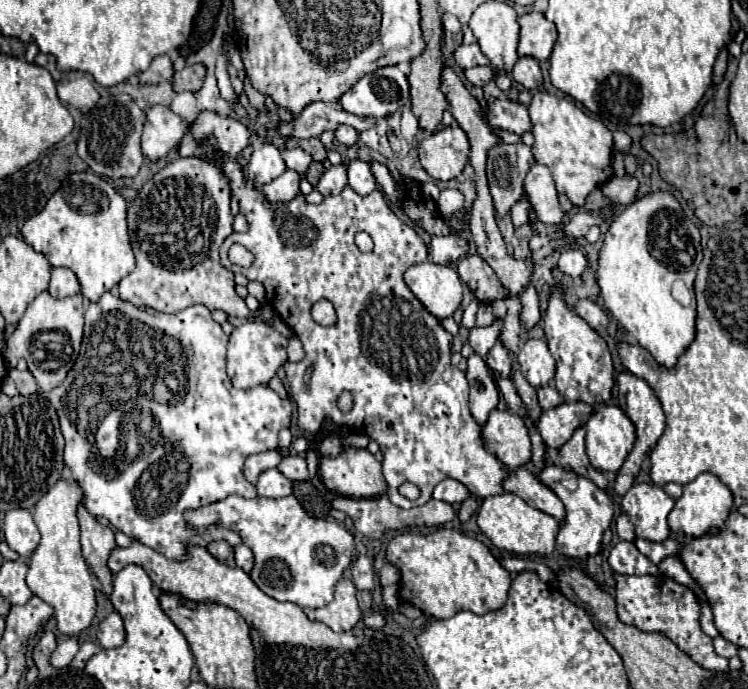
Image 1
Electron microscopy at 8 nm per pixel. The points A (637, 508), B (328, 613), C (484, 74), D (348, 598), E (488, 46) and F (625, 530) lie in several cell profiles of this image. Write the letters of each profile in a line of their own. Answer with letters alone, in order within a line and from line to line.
A
B D
C
E
F

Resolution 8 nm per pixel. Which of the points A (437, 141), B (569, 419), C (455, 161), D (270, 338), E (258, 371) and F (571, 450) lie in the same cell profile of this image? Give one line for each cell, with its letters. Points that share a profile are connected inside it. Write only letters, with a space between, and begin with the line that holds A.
A C
B
D E
F

